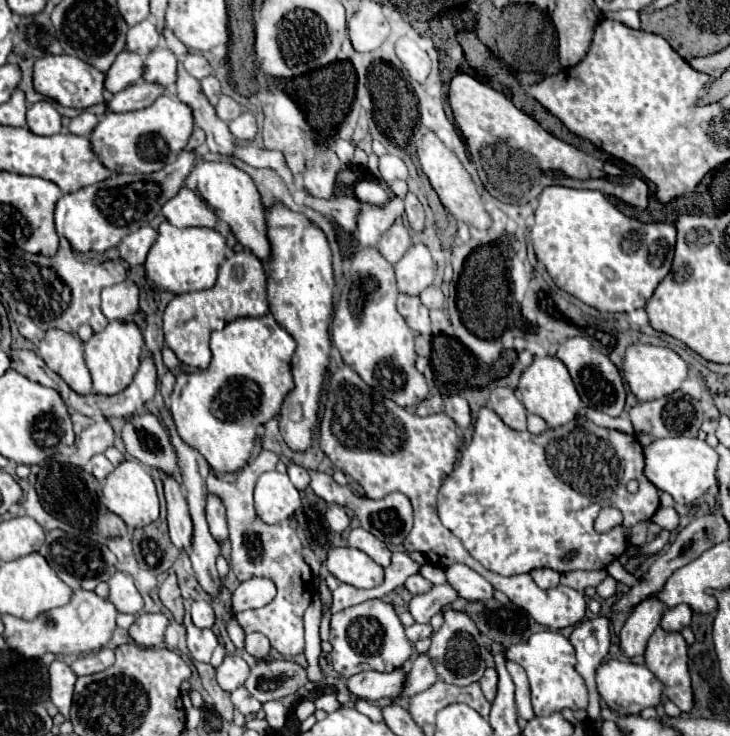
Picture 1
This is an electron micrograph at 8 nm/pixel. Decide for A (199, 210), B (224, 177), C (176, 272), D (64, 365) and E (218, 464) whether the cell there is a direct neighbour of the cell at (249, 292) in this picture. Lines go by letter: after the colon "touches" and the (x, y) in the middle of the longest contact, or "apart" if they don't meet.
A: apart
B: touches (252, 253)
C: touches (208, 287)
D: apart
E: touches (222, 328)

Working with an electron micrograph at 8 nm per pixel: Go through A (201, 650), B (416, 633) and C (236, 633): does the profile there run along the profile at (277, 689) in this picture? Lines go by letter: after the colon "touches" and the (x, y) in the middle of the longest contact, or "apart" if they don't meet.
A: apart
B: apart
C: apart

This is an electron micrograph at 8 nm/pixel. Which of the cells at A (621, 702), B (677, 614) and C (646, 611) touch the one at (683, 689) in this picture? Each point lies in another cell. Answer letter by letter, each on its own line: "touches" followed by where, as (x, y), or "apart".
A: touches (657, 677)
B: touches (668, 632)
C: touches (648, 639)

